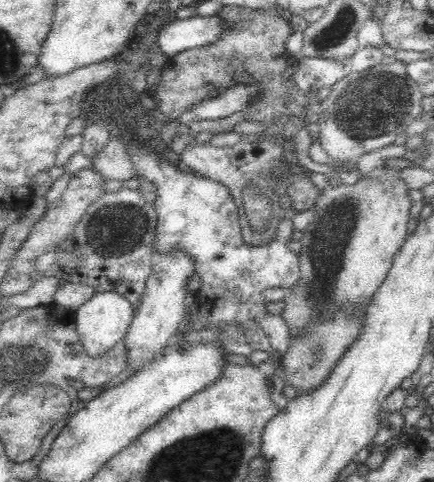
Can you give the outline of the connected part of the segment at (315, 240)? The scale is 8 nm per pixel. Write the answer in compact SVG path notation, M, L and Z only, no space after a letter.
M398 162L383 164L364 179L357 179L354 184L347 185L346 183L342 183L337 187L327 186L324 192L319 195L316 202L314 219L306 228L302 239L299 241L302 245L302 249L300 253L298 253L298 257L300 258L300 278L299 281L287 291L287 296L284 300L285 308L283 308L283 312L281 312L279 316L288 327L291 341L295 340L294 338L299 336L303 331L309 331L309 328L311 328L313 324L319 324L319 322L329 320L329 318L335 320L337 314L345 314L348 316L348 320L355 320L355 316L361 314L361 310L366 308L383 282L385 282L385 278L387 278L387 273L392 267L395 255L398 253L398 250L401 248L401 245L405 242L406 236L408 235L407 223L409 222L409 210L414 208L412 206L413 201L411 201L411 198L407 195L409 194L409 187L407 187L405 183L401 183L401 179L397 177L398 164Z

